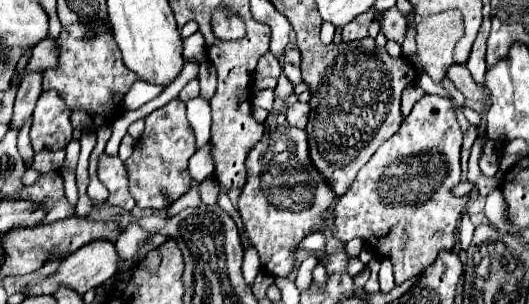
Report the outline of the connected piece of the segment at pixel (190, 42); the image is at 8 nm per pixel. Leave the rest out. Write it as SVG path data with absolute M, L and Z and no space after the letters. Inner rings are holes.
M194 32L191 36L184 38L184 59L196 60L198 64L206 60L206 44L200 32Z

